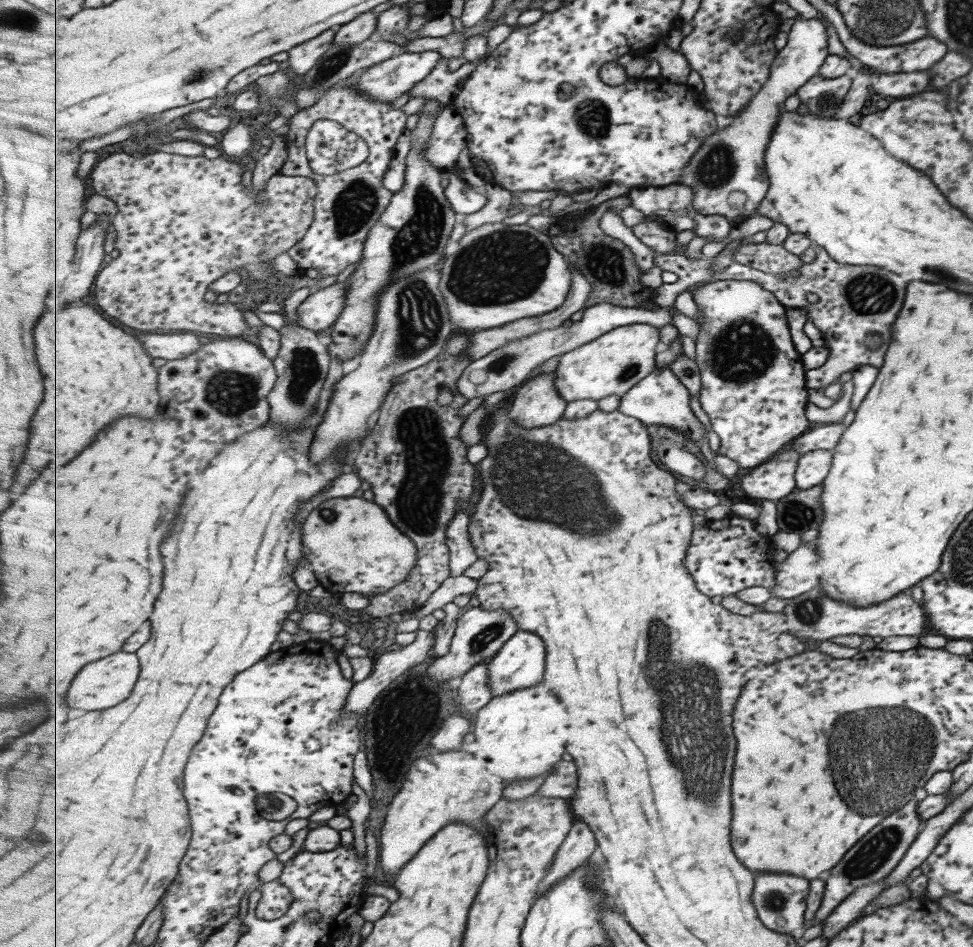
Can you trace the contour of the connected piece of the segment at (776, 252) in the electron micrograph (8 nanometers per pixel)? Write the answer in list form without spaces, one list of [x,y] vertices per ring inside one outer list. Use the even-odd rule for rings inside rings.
[[[744,239],[739,250],[733,254],[733,260],[773,274],[795,272],[803,265],[803,260],[796,253],[789,252],[783,245],[769,244],[766,240],[752,243]]]

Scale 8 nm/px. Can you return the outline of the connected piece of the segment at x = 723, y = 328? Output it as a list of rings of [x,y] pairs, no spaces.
[[[725,280],[701,284],[691,290],[695,301],[700,307],[699,325],[701,333],[696,342],[696,361],[702,372],[700,404],[709,416],[712,430],[720,437],[720,454],[738,463],[741,468],[754,469],[760,464],[766,463],[773,456],[786,448],[795,438],[807,433],[814,425],[808,420],[808,405],[810,402],[810,390],[807,388],[807,369],[804,365],[802,354],[796,350],[792,340],[792,328],[789,326],[788,308],[785,307],[768,289],[762,288],[756,281],[751,280]]]

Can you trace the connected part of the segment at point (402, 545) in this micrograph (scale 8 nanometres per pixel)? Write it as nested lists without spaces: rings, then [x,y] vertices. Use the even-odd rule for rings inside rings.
[[[333,497],[311,512],[303,524],[305,554],[320,584],[333,595],[359,592],[367,597],[383,594],[405,583],[419,562],[419,548],[397,528],[375,500]]]

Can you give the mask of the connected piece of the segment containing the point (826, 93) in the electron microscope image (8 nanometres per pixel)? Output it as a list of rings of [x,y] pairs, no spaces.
[[[849,73],[837,78],[813,76],[797,94],[800,102],[805,104],[811,113],[832,117],[837,114],[841,102],[844,102],[851,84]]]

